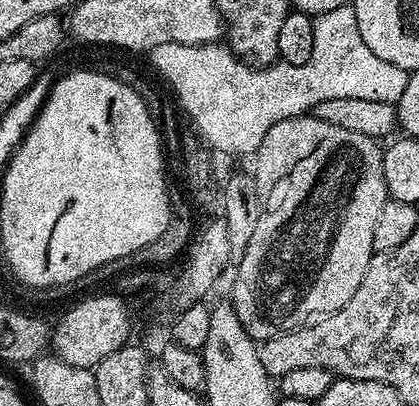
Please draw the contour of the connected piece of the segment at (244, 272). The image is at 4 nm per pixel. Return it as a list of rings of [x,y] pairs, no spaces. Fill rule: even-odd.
[[[299,113],[295,119],[285,119],[268,133],[264,133],[264,141],[260,141],[257,151],[252,156],[254,168],[252,174],[258,196],[262,202],[262,212],[256,221],[256,230],[252,233],[252,241],[244,249],[244,257],[237,260],[238,272],[234,275],[234,288],[228,296],[236,317],[240,317],[240,325],[250,334],[251,339],[261,341],[271,339],[285,331],[295,331],[297,327],[309,324],[319,317],[335,315],[340,309],[352,301],[356,289],[360,289],[360,281],[364,281],[364,273],[368,273],[370,258],[375,255],[372,233],[376,233],[376,221],[380,217],[380,209],[384,209],[388,198],[386,182],[384,181],[384,161],[382,160],[383,148],[375,140],[364,137],[364,133],[351,133],[348,129],[340,129],[340,125],[332,125],[328,121],[315,119],[313,114]]]

